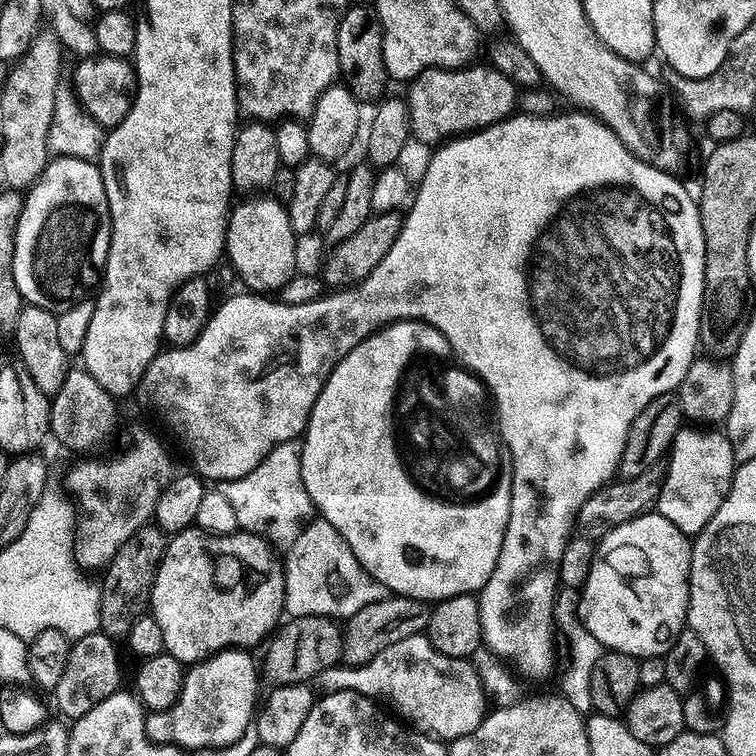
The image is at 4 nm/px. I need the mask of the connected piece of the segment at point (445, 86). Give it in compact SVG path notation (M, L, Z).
M487 63L475 64L458 68L427 68L422 74L418 74L411 80L407 85L406 103L412 127L411 135L415 139L417 136L422 143L436 146L449 138L475 132L481 128L489 128L499 120L507 120L517 111L518 85L510 78L506 78L506 74L502 74Z

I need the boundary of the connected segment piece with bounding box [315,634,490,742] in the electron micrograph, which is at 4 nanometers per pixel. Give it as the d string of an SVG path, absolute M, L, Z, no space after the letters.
M424 634L402 638L402 642L386 646L386 650L374 654L374 658L365 664L322 670L315 683L321 684L325 693L350 690L379 698L385 705L393 704L395 715L401 721L407 722L417 732L426 732L445 742L474 731L490 708L490 696L484 691L484 684L471 659L450 658L434 650Z

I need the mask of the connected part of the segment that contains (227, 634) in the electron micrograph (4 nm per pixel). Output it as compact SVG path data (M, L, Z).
M193 526L175 533L160 560L150 601L150 614L162 626L164 652L191 666L226 648L251 649L251 644L267 637L281 623L284 612L284 566L275 555L268 542L253 532L237 530L228 536L211 536Z

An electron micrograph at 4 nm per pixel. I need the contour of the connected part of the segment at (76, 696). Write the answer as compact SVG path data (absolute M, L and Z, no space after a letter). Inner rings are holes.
M102 631L86 634L72 644L66 658L66 670L62 670L62 678L54 690L56 708L61 712L61 717L68 716L69 721L82 718L82 714L94 710L94 706L98 706L102 698L110 698L110 694L121 691L120 656L116 653L116 644L113 637Z

